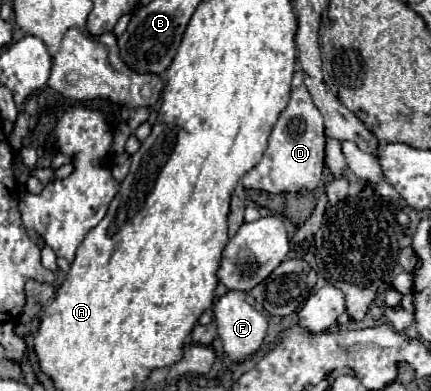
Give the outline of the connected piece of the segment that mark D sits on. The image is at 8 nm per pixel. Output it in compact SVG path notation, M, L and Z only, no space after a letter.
M296 70L292 80L290 102L286 110L280 114L270 134L264 158L250 172L246 172L246 176L240 182L244 184L244 188L264 190L268 194L314 190L320 184L322 168L324 168L324 120L302 82L302 72Z

